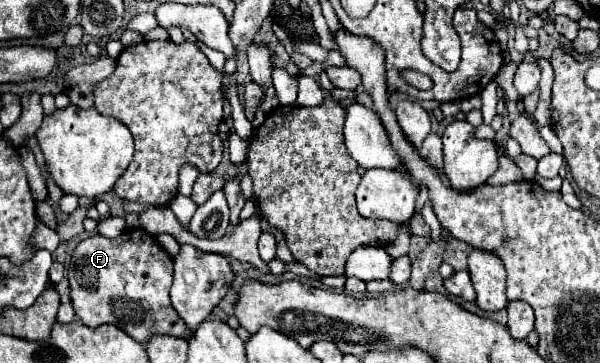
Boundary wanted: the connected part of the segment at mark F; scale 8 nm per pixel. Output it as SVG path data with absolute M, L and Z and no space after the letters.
M126 228L114 240L98 234L82 240L72 254L68 282L74 312L86 326L114 324L142 344L152 334L192 336L170 304L172 258L144 228Z

